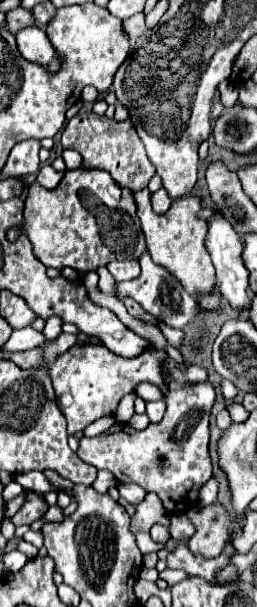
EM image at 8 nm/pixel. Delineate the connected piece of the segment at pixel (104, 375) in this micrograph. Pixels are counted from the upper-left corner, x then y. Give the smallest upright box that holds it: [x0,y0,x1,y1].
[50,345,186,435]

